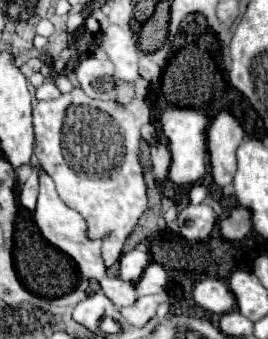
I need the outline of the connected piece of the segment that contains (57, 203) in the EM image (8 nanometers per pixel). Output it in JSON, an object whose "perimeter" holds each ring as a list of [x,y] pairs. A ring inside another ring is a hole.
{"perimeter":[[[36,165],[36,167],[38,167],[38,171],[40,171],[40,197],[38,197],[38,205],[36,205],[34,219],[36,219],[36,223],[38,223],[38,227],[40,227],[40,231],[42,231],[42,235],[44,235],[54,247],[62,249],[64,253],[68,253],[68,255],[78,263],[81,278],[94,279],[99,283],[108,281],[108,275],[104,273],[106,272],[106,267],[101,258],[101,241],[88,239],[84,217],[82,217],[78,211],[66,207],[66,205],[60,201],[56,189],[54,189],[54,181],[50,179],[50,175],[48,175],[40,165]]]}

